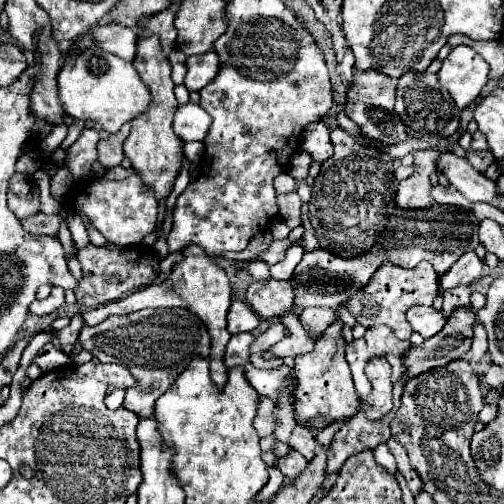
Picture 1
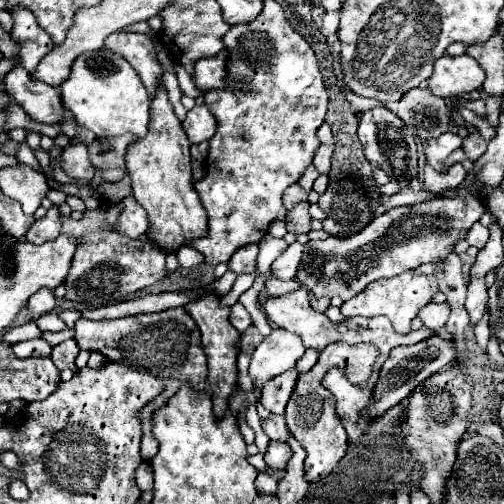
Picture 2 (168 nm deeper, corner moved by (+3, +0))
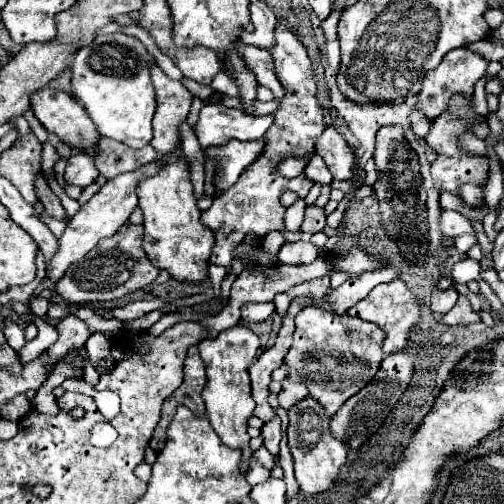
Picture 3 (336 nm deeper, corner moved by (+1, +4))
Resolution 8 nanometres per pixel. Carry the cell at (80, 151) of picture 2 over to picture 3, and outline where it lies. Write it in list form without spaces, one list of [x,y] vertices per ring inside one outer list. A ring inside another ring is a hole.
[[[78,152],[78,154],[72,154],[70,160],[68,160],[64,180],[66,180],[66,184],[86,188],[92,182],[96,182],[98,174],[100,172],[94,166],[94,158],[90,154],[86,154],[86,152]]]

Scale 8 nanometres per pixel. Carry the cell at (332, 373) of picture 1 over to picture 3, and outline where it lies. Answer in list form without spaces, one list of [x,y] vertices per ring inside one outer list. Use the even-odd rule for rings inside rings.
[[[310,396],[304,398],[302,402],[298,402],[296,406],[292,406],[288,410],[288,416],[290,416],[290,426],[288,426],[286,434],[288,434],[290,452],[294,458],[294,476],[300,486],[300,492],[302,494],[320,494],[320,492],[330,490],[338,478],[340,468],[346,462],[346,452],[348,452],[346,444],[332,438],[332,434],[328,430],[330,416]]]

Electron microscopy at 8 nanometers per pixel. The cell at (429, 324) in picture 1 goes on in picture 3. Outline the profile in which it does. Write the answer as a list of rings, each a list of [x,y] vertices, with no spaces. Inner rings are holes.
[[[450,286],[448,290],[438,290],[434,288],[432,290],[432,300],[430,300],[430,308],[432,312],[440,312],[440,314],[446,314],[452,310],[452,306],[456,304],[458,300],[458,290],[454,286]]]

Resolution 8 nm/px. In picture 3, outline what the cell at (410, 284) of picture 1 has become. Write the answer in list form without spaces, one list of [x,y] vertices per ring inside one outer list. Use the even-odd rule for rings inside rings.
[[[396,278],[388,284],[380,284],[376,288],[372,288],[372,292],[366,298],[362,298],[356,306],[352,306],[348,310],[348,314],[356,316],[360,320],[366,320],[366,322],[374,322],[380,330],[384,330],[386,338],[384,338],[382,350],[384,350],[384,354],[394,354],[408,344],[410,330],[420,318],[420,304],[418,304],[416,294],[400,278]]]

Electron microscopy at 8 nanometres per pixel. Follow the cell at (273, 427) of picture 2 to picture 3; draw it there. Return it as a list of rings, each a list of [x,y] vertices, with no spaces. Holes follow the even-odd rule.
[[[298,297],[292,300],[286,316],[282,319],[280,331],[276,338],[276,344],[272,348],[268,348],[250,368],[250,378],[252,378],[252,398],[256,400],[256,410],[254,414],[258,418],[262,418],[264,422],[268,422],[270,418],[274,418],[274,408],[268,404],[268,386],[270,386],[270,374],[280,368],[284,364],[284,356],[290,348],[293,333],[295,330],[294,318],[301,309],[304,302],[312,302],[313,306],[334,312],[332,304],[315,300],[308,297]]]

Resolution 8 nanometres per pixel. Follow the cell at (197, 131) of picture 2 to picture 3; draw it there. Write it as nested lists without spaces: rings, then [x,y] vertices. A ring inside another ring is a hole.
[[[206,104],[200,110],[196,136],[200,146],[218,146],[222,142],[230,142],[230,138],[246,142],[264,138],[264,134],[272,124],[274,124],[274,114],[256,116],[256,114],[244,114],[236,108]]]

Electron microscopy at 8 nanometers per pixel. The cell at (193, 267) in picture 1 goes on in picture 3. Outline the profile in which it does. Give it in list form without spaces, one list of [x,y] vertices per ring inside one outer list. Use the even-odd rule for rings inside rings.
[[[238,324],[232,330],[220,332],[212,340],[208,338],[208,340],[200,342],[198,348],[200,348],[200,356],[206,364],[206,376],[208,376],[206,388],[202,390],[202,400],[206,404],[208,420],[226,446],[242,450],[240,472],[246,474],[250,470],[250,456],[252,456],[252,450],[248,446],[250,436],[248,436],[246,428],[248,428],[248,418],[252,416],[254,406],[256,406],[256,402],[252,400],[248,366],[254,362],[254,356],[260,348],[260,340],[250,328],[244,328],[242,324]]]

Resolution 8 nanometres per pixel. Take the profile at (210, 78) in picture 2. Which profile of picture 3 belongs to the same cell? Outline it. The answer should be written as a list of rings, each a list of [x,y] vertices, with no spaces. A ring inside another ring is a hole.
[[[238,44],[238,52],[246,60],[248,68],[256,74],[258,84],[270,88],[274,92],[274,98],[280,100],[284,96],[284,88],[274,74],[272,54],[268,50],[262,50],[262,48],[256,48],[256,46],[246,46],[246,44]]]

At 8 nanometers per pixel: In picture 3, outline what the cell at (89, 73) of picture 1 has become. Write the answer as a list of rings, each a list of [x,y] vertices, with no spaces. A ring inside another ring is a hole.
[[[126,34],[96,36],[88,46],[74,54],[72,92],[86,108],[102,136],[124,142],[130,148],[142,148],[152,140],[152,116],[156,110],[156,92],[150,78],[150,66],[156,64],[146,46]]]

